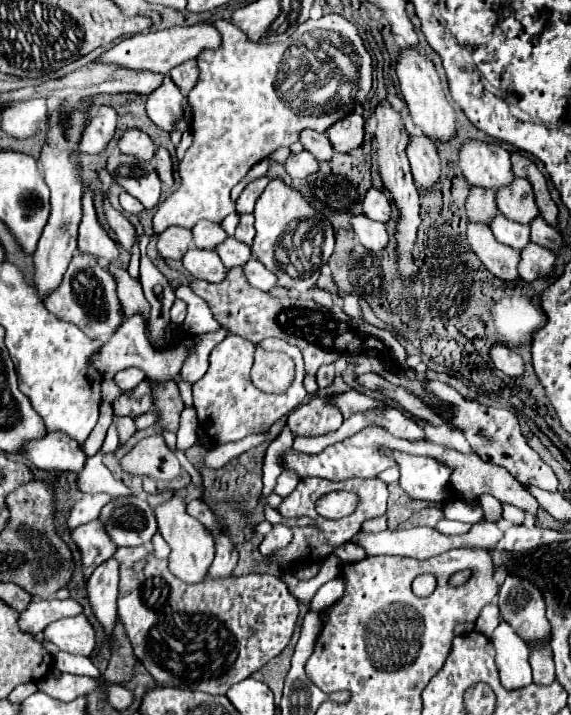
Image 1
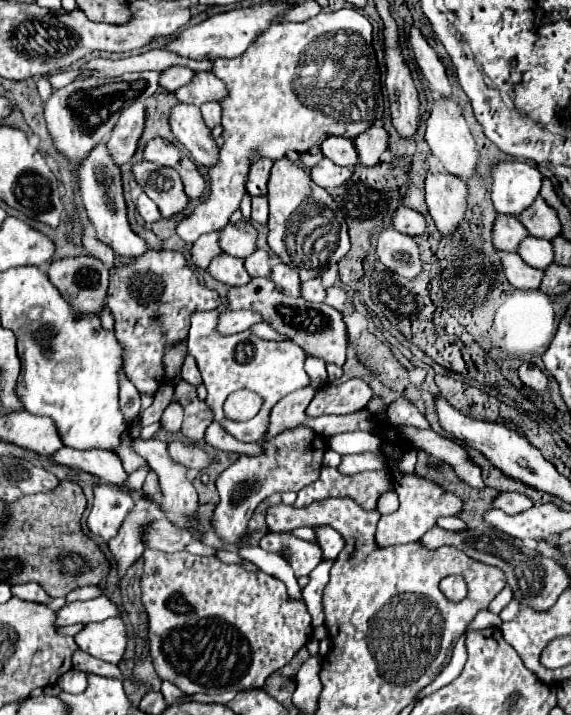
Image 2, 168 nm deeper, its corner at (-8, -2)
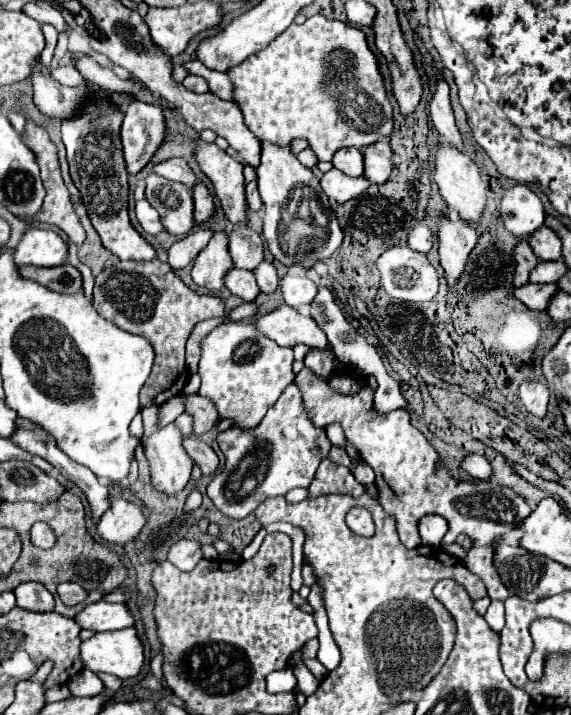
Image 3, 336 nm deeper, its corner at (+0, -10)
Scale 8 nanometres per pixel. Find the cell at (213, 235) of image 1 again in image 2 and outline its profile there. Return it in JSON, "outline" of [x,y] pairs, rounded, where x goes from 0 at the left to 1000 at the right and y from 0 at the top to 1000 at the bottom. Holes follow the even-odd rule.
{"outline":[[[415,309],[415,312],[401,312],[398,317],[387,320],[387,348],[398,357],[408,359],[436,359],[447,348],[450,348],[450,320],[440,309]]]}

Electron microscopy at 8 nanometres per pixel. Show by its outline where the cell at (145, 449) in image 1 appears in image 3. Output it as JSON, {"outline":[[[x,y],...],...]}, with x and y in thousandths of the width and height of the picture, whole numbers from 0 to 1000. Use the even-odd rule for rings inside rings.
{"outline":[[[342,608],[320,614],[320,628],[327,631],[327,636],[338,642],[338,648],[352,656],[352,662],[363,667],[363,664],[373,664],[380,650],[384,650],[384,642],[377,636],[377,631],[356,620],[352,614],[345,614]]]}

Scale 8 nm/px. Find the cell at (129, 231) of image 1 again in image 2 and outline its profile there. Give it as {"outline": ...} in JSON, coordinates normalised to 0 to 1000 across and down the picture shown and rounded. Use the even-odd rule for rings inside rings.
{"outline":[[[264,348],[254,357],[243,357],[233,365],[194,376],[187,429],[194,432],[201,443],[201,469],[208,480],[215,480],[219,485],[219,519],[226,524],[226,533],[243,544],[243,550],[271,552],[271,547],[289,536],[285,494],[292,485],[306,485],[324,477],[335,441],[345,435],[384,432],[384,427],[387,427],[384,410],[352,399],[342,379],[331,373],[327,362],[310,351],[289,351],[289,348],[268,351]]]}

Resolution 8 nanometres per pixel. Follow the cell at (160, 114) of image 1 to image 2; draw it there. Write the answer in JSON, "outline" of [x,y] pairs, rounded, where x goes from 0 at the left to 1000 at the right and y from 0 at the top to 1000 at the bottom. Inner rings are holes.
{"outline":[[[313,144],[299,152],[299,183],[303,189],[331,208],[335,220],[349,231],[380,228],[384,206],[370,189],[370,180],[359,175],[349,150]]]}

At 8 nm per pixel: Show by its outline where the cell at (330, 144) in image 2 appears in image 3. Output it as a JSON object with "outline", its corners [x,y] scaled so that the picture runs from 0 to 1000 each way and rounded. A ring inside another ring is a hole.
{"outline":[[[601,206],[597,211],[590,211],[580,222],[583,234],[601,239],[611,248],[632,248],[636,245],[636,222],[632,222],[632,211],[622,206]]]}

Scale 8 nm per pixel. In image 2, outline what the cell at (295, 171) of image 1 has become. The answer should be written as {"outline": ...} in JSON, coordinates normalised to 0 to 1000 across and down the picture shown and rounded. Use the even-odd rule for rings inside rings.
{"outline":[[[566,222],[555,234],[545,236],[545,248],[555,259],[569,262],[569,264],[583,264],[583,262],[594,262],[594,259],[604,259],[618,245],[618,236],[608,236],[608,234],[594,234],[587,231],[580,222]]]}

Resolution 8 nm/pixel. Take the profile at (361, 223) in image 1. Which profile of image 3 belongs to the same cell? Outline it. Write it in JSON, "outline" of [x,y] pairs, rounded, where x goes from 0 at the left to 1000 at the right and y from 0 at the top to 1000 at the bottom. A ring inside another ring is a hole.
{"outline":[[[713,343],[699,345],[685,345],[678,348],[664,362],[660,362],[660,376],[667,382],[667,401],[692,418],[699,421],[751,421],[765,413],[769,404],[769,385],[762,379],[762,373],[748,365],[748,359],[741,354],[730,354],[723,348],[716,348]]]}

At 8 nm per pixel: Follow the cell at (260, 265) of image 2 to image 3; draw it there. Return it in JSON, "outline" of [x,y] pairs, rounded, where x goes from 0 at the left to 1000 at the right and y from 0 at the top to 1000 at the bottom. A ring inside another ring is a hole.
{"outline":[[[461,365],[450,376],[443,376],[443,385],[447,385],[450,399],[454,399],[454,404],[461,410],[478,410],[485,404],[485,399],[489,399],[485,379],[471,365]]]}

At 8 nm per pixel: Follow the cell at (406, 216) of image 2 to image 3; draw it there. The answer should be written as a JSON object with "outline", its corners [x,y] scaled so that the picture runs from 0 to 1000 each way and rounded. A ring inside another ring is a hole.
{"outline":[[[727,315],[716,329],[713,329],[713,343],[723,348],[723,351],[734,351],[734,354],[748,354],[758,343],[758,326],[751,317],[744,315]]]}

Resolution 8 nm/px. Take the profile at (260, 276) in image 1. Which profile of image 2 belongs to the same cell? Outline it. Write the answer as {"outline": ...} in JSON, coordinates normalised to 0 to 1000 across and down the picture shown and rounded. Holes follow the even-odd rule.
{"outline":[[[489,368],[478,373],[475,390],[482,393],[489,407],[499,407],[499,413],[527,415],[527,393],[524,393],[524,379],[517,373]]]}

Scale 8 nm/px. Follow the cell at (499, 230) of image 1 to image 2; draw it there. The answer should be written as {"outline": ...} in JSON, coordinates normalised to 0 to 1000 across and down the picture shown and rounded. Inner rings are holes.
{"outline":[[[923,331],[919,337],[912,337],[912,345],[909,345],[909,357],[912,362],[937,373],[937,376],[954,376],[961,373],[961,368],[968,368],[968,345],[961,337],[954,334],[940,334],[940,331]]]}

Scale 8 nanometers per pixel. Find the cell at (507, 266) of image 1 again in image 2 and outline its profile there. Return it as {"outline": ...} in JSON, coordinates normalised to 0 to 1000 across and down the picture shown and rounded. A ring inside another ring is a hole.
{"outline":[[[874,351],[874,359],[881,365],[884,385],[898,401],[905,401],[905,404],[944,404],[947,390],[951,390],[947,376],[926,373],[905,354]]]}

